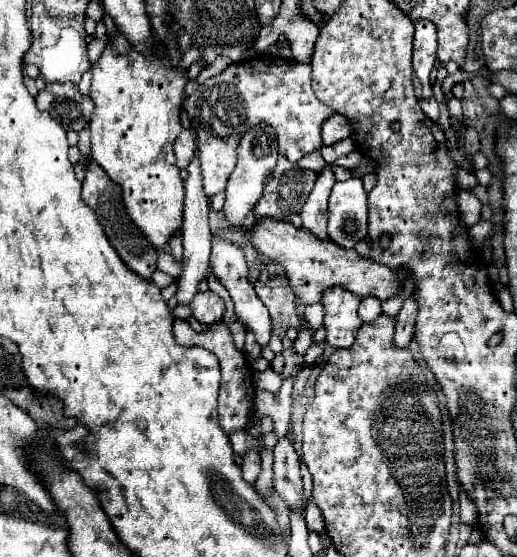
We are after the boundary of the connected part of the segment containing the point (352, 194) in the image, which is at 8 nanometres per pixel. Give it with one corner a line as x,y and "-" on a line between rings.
359,178
337,182
329,198
329,226
327,226
329,240
341,248
355,248
357,242
367,238
367,224
369,224
369,206
363,182

